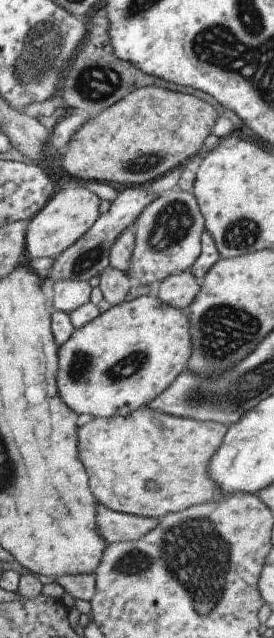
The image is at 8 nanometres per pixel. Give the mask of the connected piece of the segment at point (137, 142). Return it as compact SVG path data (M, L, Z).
M147 86L124 95L111 107L90 116L67 141L67 147L56 157L62 171L70 177L85 181L98 181L123 189L128 186L149 185L162 175L185 163L201 152L202 141L208 129L217 119L216 111L194 95L169 91L160 87Z

